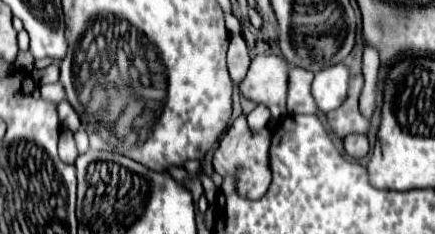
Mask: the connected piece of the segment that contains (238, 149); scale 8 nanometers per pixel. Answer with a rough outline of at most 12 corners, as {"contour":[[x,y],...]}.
{"contour":[[245,115],[213,155],[241,197],[259,199],[269,183],[271,131],[253,135]]}

